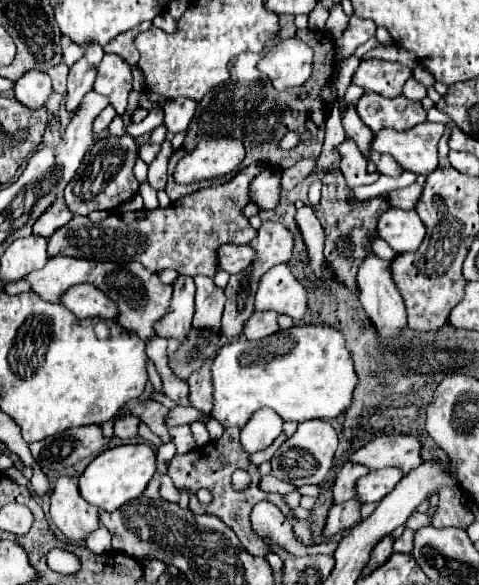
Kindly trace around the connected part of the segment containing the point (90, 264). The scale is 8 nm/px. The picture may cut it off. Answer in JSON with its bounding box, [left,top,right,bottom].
[24,255,172,341]

